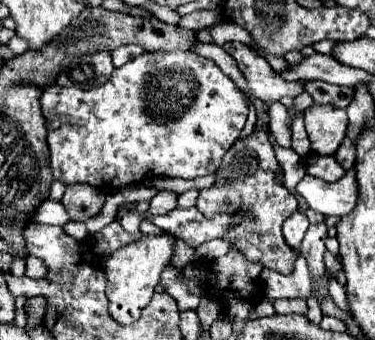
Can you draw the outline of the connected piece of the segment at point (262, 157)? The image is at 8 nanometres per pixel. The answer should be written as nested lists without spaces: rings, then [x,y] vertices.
[[[256,123],[254,131],[248,137],[236,139],[236,143],[222,157],[222,163],[214,173],[216,183],[200,191],[196,209],[200,209],[208,217],[222,215],[222,213],[252,215],[252,219],[244,219],[240,223],[230,225],[222,239],[228,241],[230,247],[240,251],[246,259],[262,263],[264,267],[274,269],[282,275],[288,275],[294,271],[294,263],[300,255],[286,243],[282,235],[282,223],[298,209],[298,205],[296,205],[296,197],[278,181],[278,175],[282,173],[284,173],[282,165],[276,159],[274,147],[270,143],[268,125]]]

